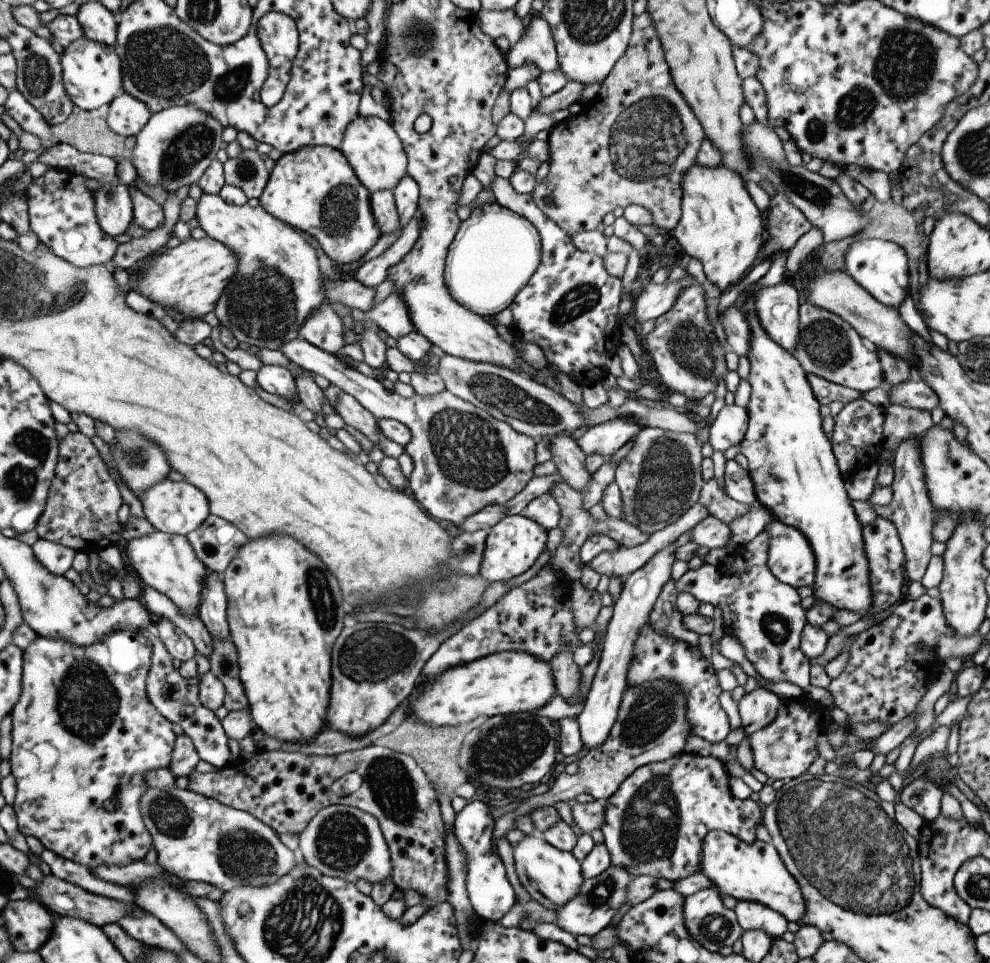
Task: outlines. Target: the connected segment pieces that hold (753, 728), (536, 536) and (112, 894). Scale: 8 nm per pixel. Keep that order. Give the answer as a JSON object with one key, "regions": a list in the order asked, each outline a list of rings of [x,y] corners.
{"regions":[[[[758,688],[745,694],[737,703],[742,727],[750,734],[766,728],[774,720],[782,698]]],[[[506,515],[498,524],[489,528],[485,549],[480,563],[479,573],[488,581],[508,581],[524,574],[528,568],[534,566],[534,562],[540,558],[540,554],[547,549],[547,530],[524,515]]],[[[44,849],[40,858],[48,864],[52,874],[64,882],[76,885],[93,895],[102,895],[123,902],[134,903],[134,893],[130,888],[98,878],[87,866],[58,856],[48,849]]]]}

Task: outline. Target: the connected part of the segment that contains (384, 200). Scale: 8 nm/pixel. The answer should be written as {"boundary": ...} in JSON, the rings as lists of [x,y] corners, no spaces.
{"boundary":[[[379,190],[371,193],[370,204],[382,235],[390,235],[399,230],[401,220],[393,191]]]}

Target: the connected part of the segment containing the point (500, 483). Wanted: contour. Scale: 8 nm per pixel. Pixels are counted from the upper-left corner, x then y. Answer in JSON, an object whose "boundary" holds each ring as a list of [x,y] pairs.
{"boundary":[[[299,336],[290,342],[281,344],[279,350],[290,362],[296,363],[304,370],[324,376],[331,384],[341,388],[344,393],[356,398],[376,419],[394,419],[410,429],[411,439],[404,450],[412,459],[413,471],[409,476],[407,486],[410,487],[414,498],[423,506],[423,509],[436,520],[448,520],[457,526],[461,525],[462,521],[482,511],[488,505],[504,505],[506,501],[513,499],[521,490],[524,490],[524,487],[533,479],[533,468],[537,464],[536,440],[516,432],[508,423],[454,396],[448,389],[445,388],[435,395],[420,396],[416,393],[406,398],[398,395],[394,390],[386,389],[380,377],[374,379],[346,366],[336,355],[324,352]]]}

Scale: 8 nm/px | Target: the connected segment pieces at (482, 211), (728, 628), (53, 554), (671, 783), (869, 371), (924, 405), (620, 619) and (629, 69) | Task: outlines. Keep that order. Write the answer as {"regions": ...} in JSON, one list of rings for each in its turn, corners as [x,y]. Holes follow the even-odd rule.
{"regions":[[[[497,201],[473,209],[450,245],[444,269],[452,298],[478,313],[493,317],[508,308],[541,263],[541,238],[534,225],[523,216],[500,206]]],[[[762,531],[752,542],[745,544],[742,550],[737,550],[735,560],[728,567],[717,567],[704,564],[700,569],[690,569],[675,582],[675,587],[680,593],[692,594],[701,603],[710,602],[720,607],[723,612],[724,633],[731,634],[738,639],[744,648],[745,656],[754,670],[764,679],[776,682],[792,682],[800,686],[807,695],[810,686],[810,662],[809,658],[801,651],[801,634],[807,623],[807,612],[801,604],[802,599],[792,586],[780,582],[772,574],[767,565],[767,552],[769,547],[769,534]]],[[[40,538],[32,548],[39,562],[56,576],[64,576],[72,568],[72,560],[77,553],[72,548]]],[[[687,752],[637,768],[606,800],[605,822],[600,829],[611,864],[626,867],[634,877],[646,875],[655,879],[666,878],[675,883],[700,871],[703,840],[710,831],[724,831],[752,843],[756,840],[756,827],[762,824],[762,807],[750,797],[743,800],[734,797],[728,785],[729,776],[721,760]]],[[[803,300],[799,306],[799,319],[800,336],[793,355],[807,373],[821,376],[861,393],[883,386],[884,375],[876,349],[843,318]]],[[[922,379],[899,384],[887,390],[890,403],[931,412],[939,406],[938,395]]],[[[674,543],[661,548],[623,581],[620,598],[615,602],[613,616],[607,627],[603,652],[587,696],[586,706],[576,717],[582,742],[588,748],[602,744],[611,733],[610,729],[615,723],[618,707],[627,685],[627,672],[634,658],[636,639],[643,627],[649,624],[650,613],[662,592],[662,587],[671,579],[670,570],[677,560],[674,555],[676,548]]],[[[648,11],[633,18],[628,48],[601,85],[598,96],[586,102],[577,116],[555,123],[549,130],[549,171],[530,196],[536,206],[569,236],[575,232],[593,231],[608,212],[629,204],[639,204],[650,210],[652,224],[660,233],[675,230],[681,217],[681,182],[684,173],[696,162],[706,136],[694,111],[672,80]],[[544,198],[550,198],[552,204],[544,203]]]]}

